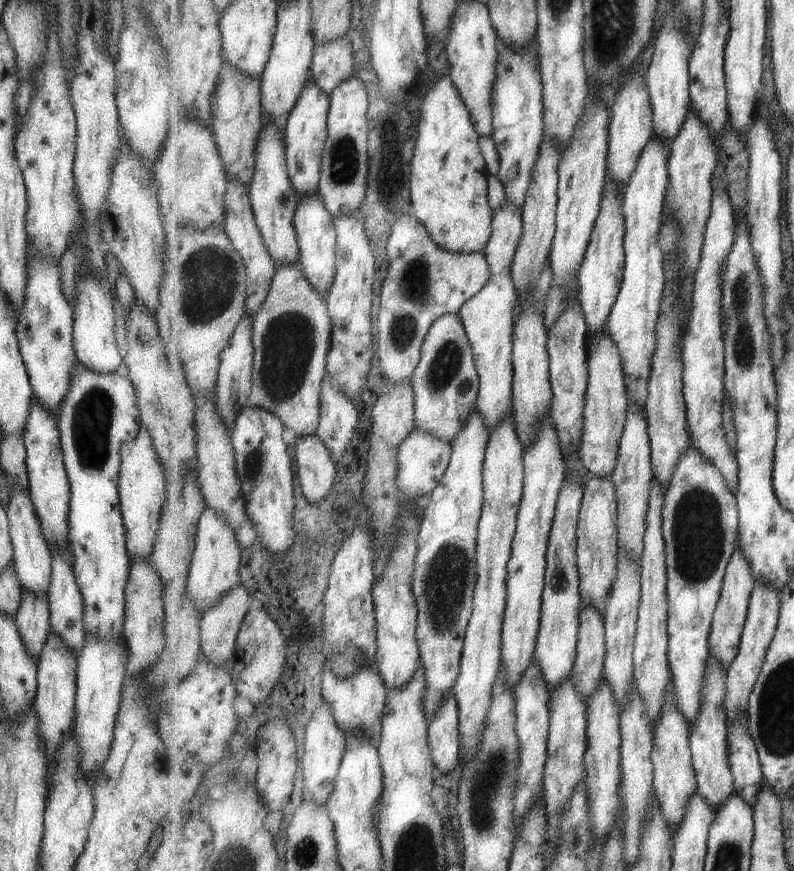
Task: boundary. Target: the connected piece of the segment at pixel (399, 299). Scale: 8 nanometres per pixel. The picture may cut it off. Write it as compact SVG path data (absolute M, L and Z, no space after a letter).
M408 212L393 225L388 238L387 274L382 288L380 311L375 324L378 328L378 358L381 377L390 383L401 384L412 380L417 367L420 366L424 342L428 338L432 326L445 315L459 315L464 304L476 297L492 278L492 268L489 266L484 252L458 253L451 252L438 245L423 224Z

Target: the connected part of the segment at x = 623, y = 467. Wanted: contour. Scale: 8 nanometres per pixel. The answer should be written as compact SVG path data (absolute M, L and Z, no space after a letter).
M631 402L624 435L620 442L620 456L616 464L616 471L610 478L616 484L618 492L620 546L625 553L630 553L640 562L644 554L644 536L648 531L649 499L652 494L655 473L652 471L652 445L648 433L648 417L644 408L641 409Z

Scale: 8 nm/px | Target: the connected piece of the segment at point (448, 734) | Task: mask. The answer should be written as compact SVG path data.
M452 691L436 718L429 723L428 739L437 774L449 774L459 768L460 716L458 700Z

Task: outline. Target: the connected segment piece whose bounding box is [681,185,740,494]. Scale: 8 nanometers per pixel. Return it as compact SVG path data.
M725 188L714 189L712 200L712 216L704 234L704 254L700 268L694 277L694 293L692 294L690 324L683 334L681 349L684 359L684 395L688 408L688 428L695 449L710 460L723 473L724 479L733 494L740 487L740 466L736 453L728 443L728 434L724 427L724 389L725 353L722 331L723 310L723 276L722 264L727 261L736 243L736 215Z

